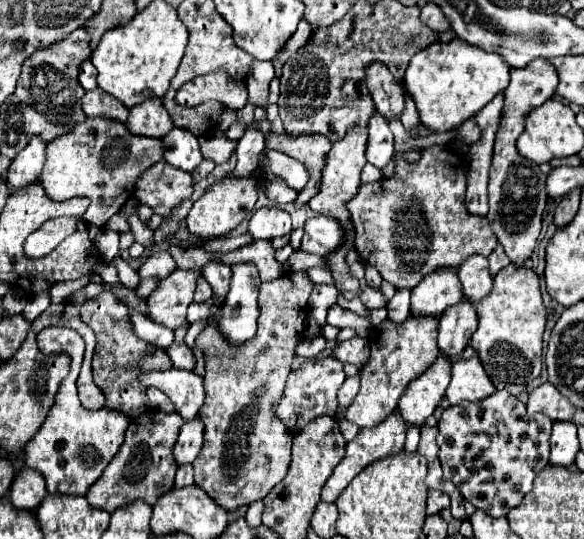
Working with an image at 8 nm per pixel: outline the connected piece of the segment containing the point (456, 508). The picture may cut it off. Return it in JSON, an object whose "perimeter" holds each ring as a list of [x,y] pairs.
{"perimeter":[[[454,489],[454,491],[448,491],[448,495],[452,497],[452,503],[450,503],[450,511],[456,519],[466,519],[466,513],[464,513],[464,499],[460,501],[460,493]]]}

